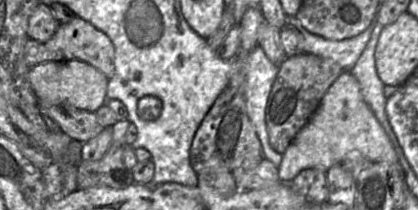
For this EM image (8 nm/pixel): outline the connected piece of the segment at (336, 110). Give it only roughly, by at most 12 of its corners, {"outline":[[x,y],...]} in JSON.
{"outline":[[344,70],[282,154],[279,179],[327,171],[351,153],[398,165]]}

